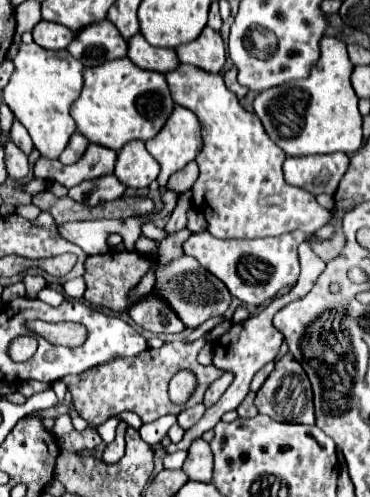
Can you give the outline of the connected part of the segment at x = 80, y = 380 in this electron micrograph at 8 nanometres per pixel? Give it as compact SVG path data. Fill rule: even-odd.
M204 333L200 339L188 343L188 341L164 341L164 345L160 349L146 349L140 355L134 357L126 357L126 359L116 359L110 361L106 365L100 367L92 367L90 371L84 371L80 375L68 375L62 381L66 383L68 391L72 393L72 401L74 407L78 411L80 417L84 417L90 423L90 429L78 433L70 433L66 437L60 439L60 449L62 451L72 451L72 453L86 453L92 451L94 447L98 447L102 441L98 437L98 433L94 431L96 425L104 423L106 419L122 413L122 411L134 411L136 415L140 415L140 419L144 423L150 423L154 419L158 419L160 415L180 415L180 411L184 411L186 407L198 405L202 403L202 397L208 387L220 379L220 375L224 375L224 371L220 371L218 367L204 367L196 361L196 355L200 353L200 349L206 345L206 335ZM180 369L192 369L198 377L198 389L196 393L190 397L188 403L184 405L174 405L168 401L168 381L172 379L172 375Z

